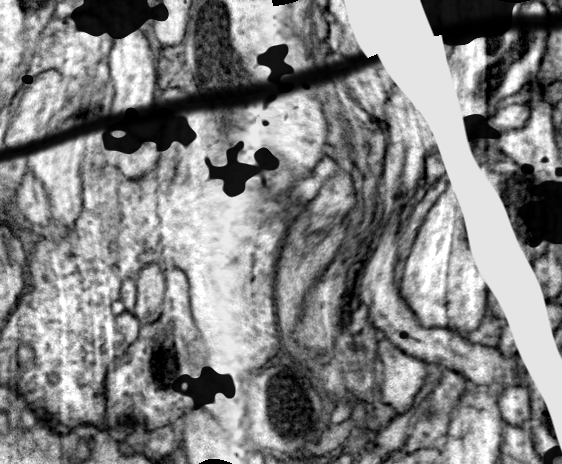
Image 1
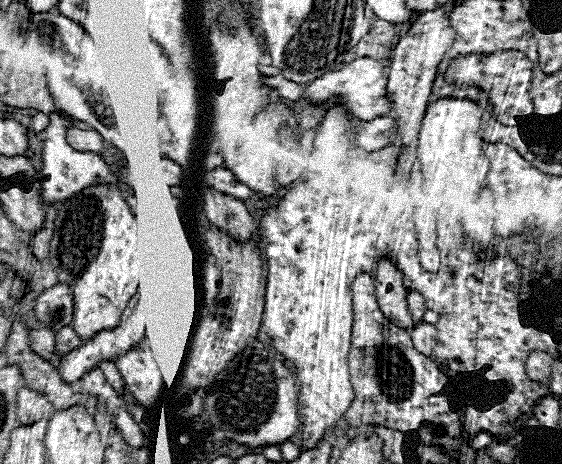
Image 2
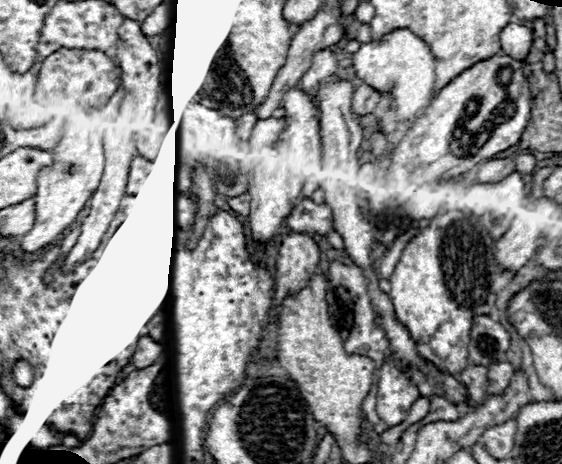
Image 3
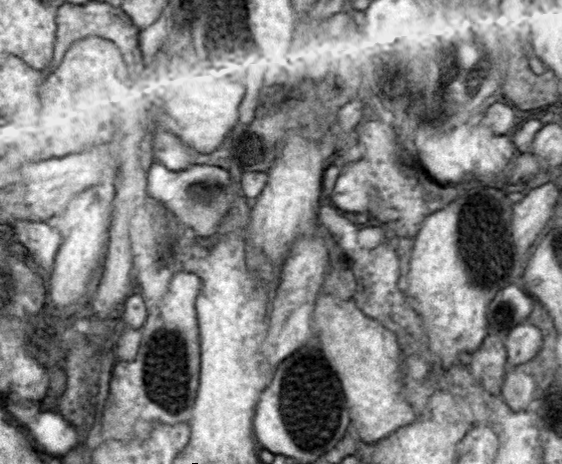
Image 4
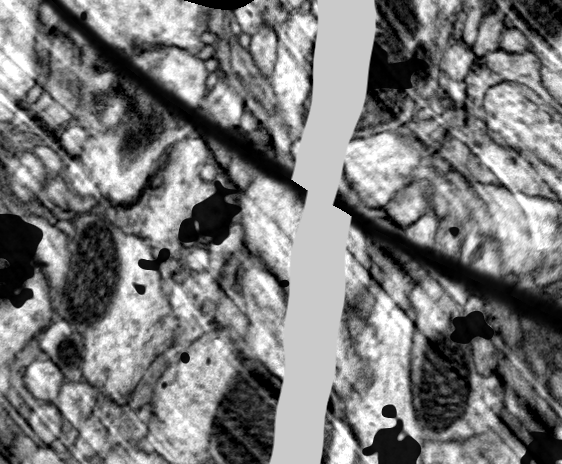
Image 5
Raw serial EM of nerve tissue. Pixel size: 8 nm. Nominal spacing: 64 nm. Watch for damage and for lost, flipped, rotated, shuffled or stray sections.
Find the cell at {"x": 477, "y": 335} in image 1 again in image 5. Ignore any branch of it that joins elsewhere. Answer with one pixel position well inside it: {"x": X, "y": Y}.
{"x": 78, "y": 403}

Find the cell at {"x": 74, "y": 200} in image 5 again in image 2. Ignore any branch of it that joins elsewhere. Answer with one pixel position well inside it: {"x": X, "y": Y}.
{"x": 22, "y": 166}

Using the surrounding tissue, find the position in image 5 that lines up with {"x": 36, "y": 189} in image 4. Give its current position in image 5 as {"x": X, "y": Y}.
{"x": 545, "y": 232}

